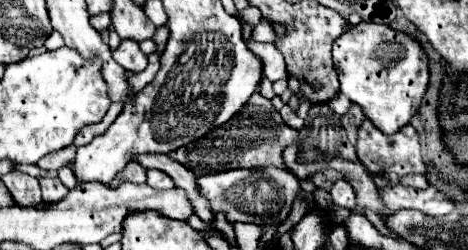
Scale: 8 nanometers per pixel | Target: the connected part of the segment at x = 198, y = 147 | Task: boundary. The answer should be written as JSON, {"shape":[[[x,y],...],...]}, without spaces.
{"shape":[[[253,94],[251,102],[243,106],[231,122],[225,122],[223,126],[211,130],[191,146],[183,146],[179,150],[173,150],[169,156],[183,166],[187,166],[195,176],[211,174],[211,172],[223,172],[233,168],[259,168],[259,166],[283,166],[283,150],[287,144],[297,142],[299,130],[287,126],[281,118],[281,114],[273,108],[273,104],[263,98],[261,94]]]}

